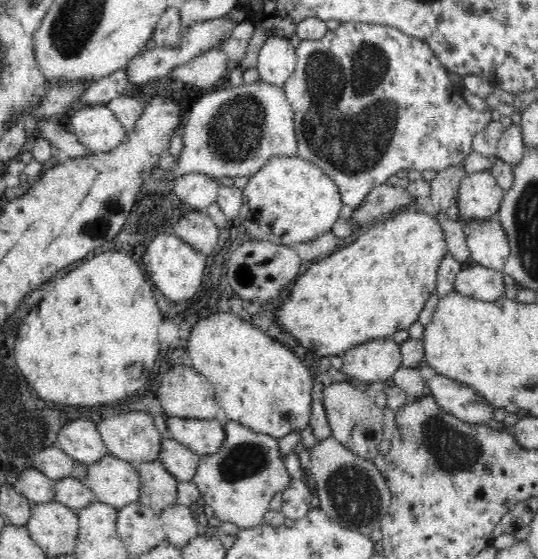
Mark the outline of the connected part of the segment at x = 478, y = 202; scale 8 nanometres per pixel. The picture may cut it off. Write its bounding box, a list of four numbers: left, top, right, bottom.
[456,170,504,221]

